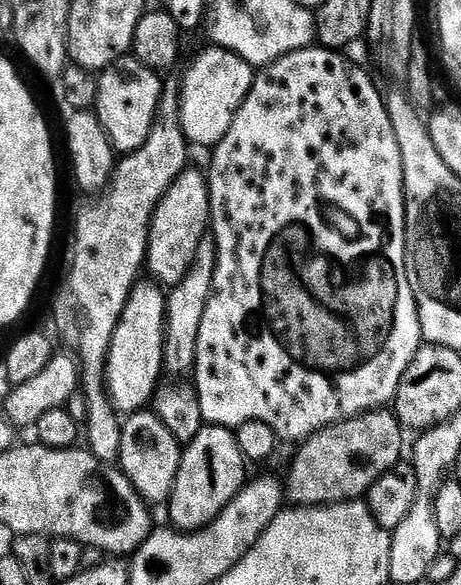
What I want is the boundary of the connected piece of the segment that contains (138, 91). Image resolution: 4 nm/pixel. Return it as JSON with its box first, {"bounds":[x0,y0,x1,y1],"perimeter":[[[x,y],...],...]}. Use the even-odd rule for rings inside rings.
{"bounds":[95,57,163,152],"perimeter":[[[122,57],[97,75],[97,106],[95,114],[107,133],[114,152],[138,151],[151,133],[161,100],[163,79],[158,72],[143,66],[138,59]]]}

